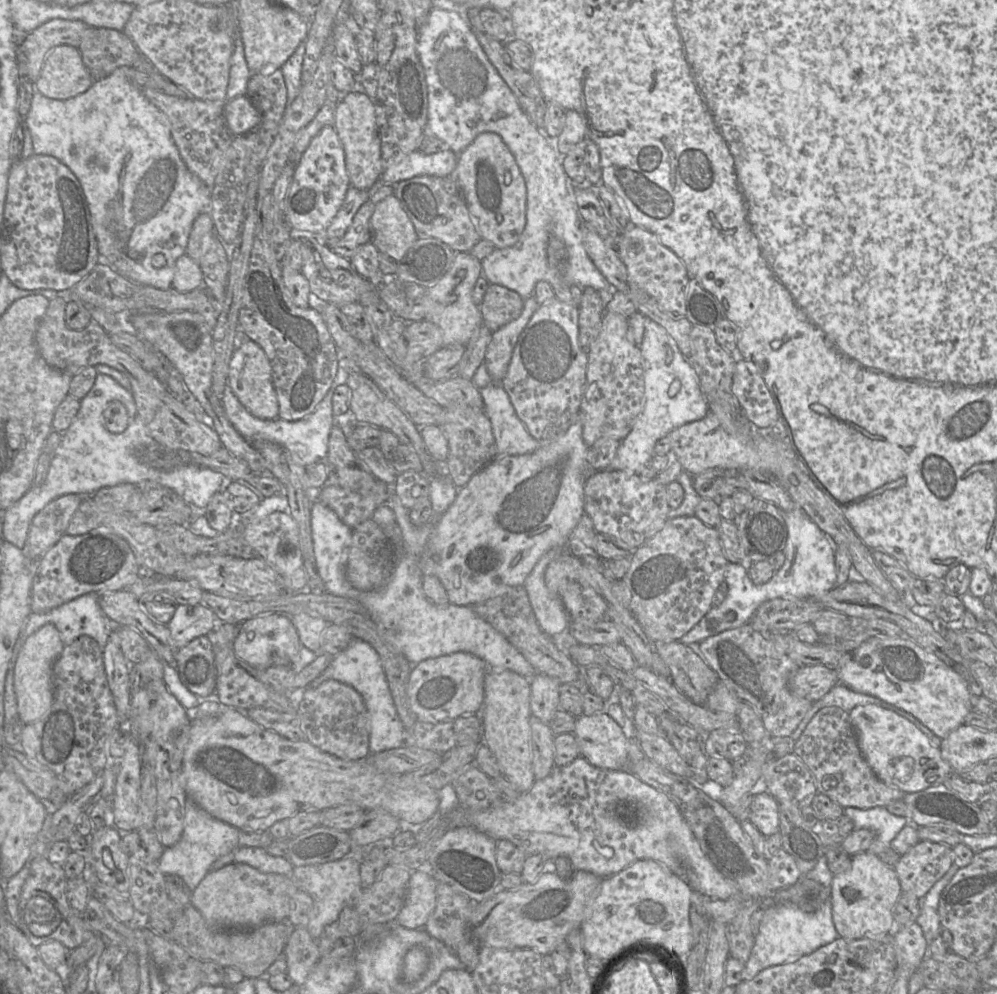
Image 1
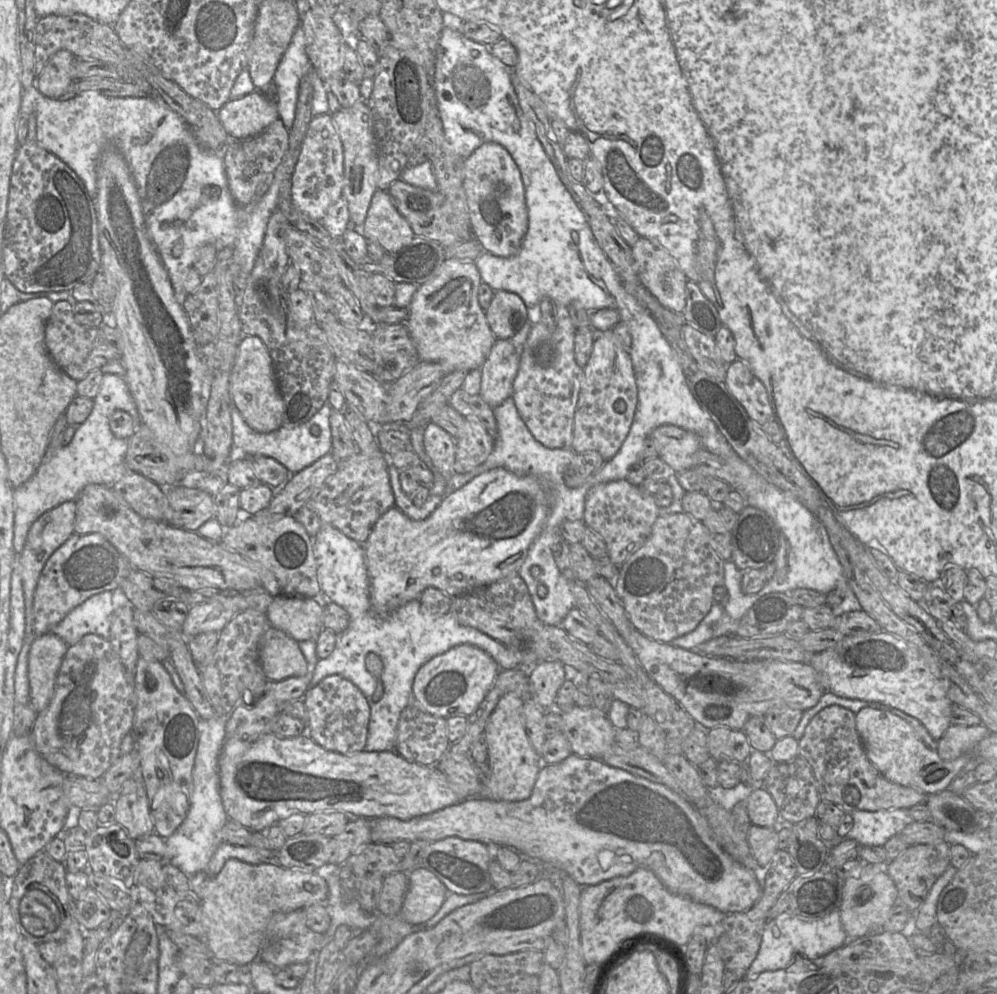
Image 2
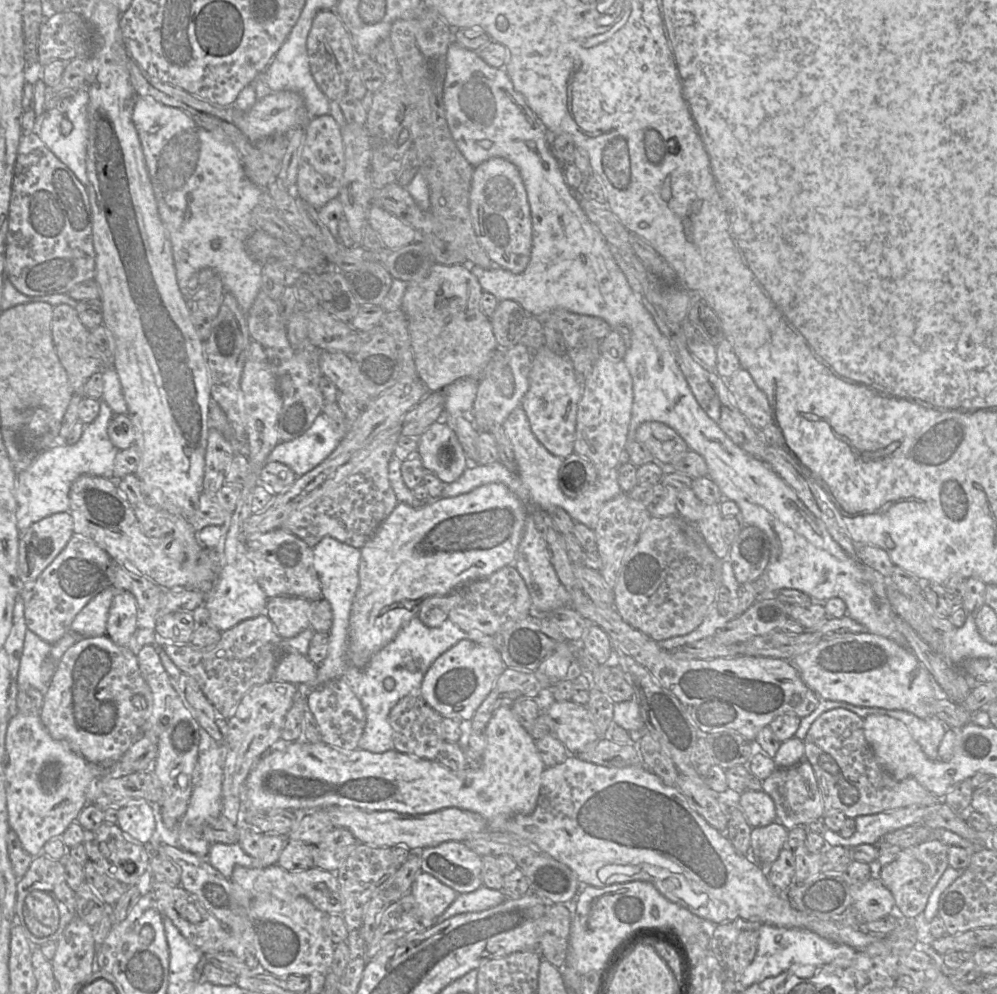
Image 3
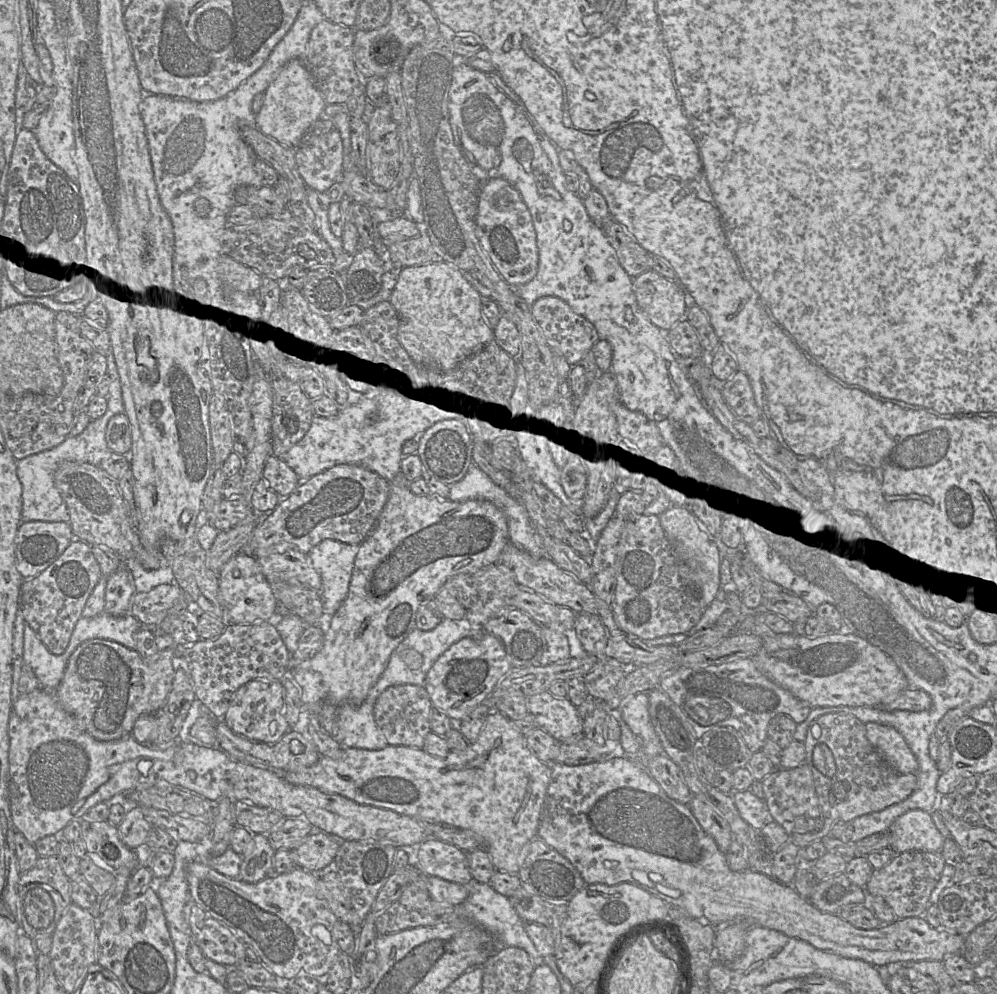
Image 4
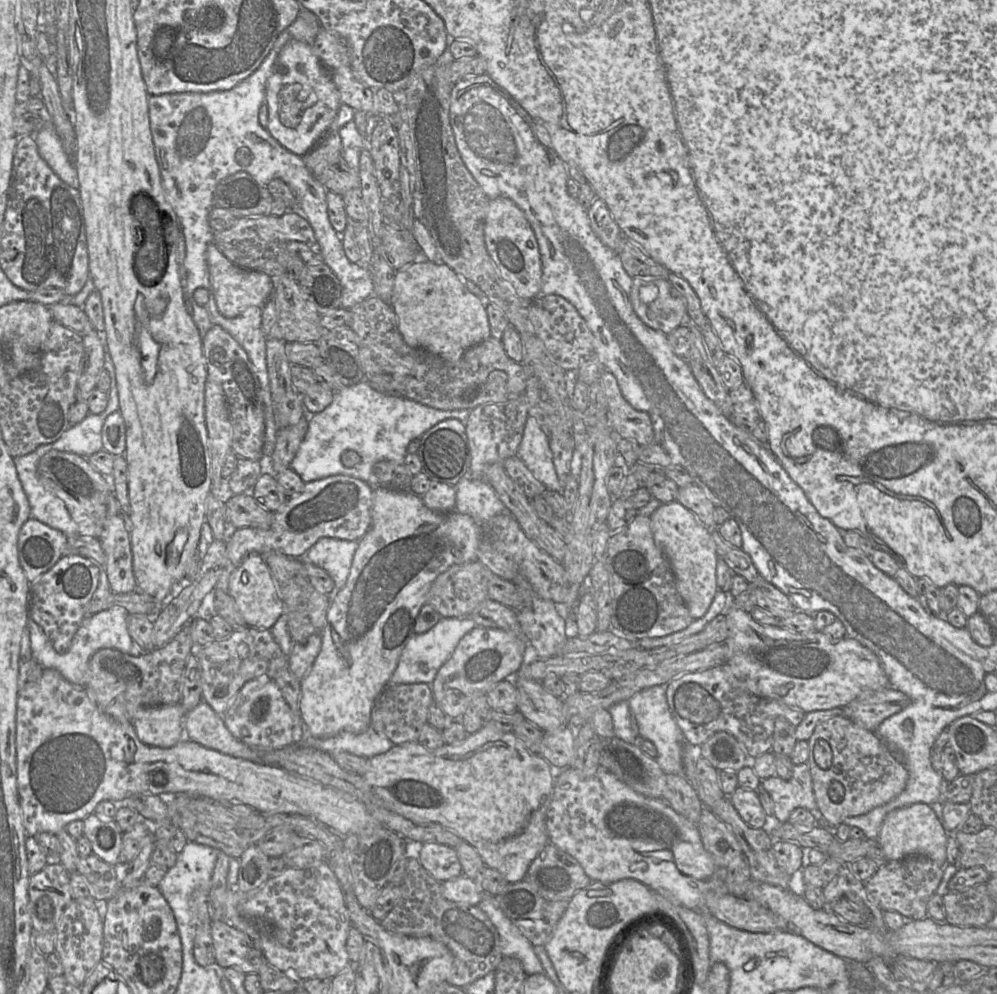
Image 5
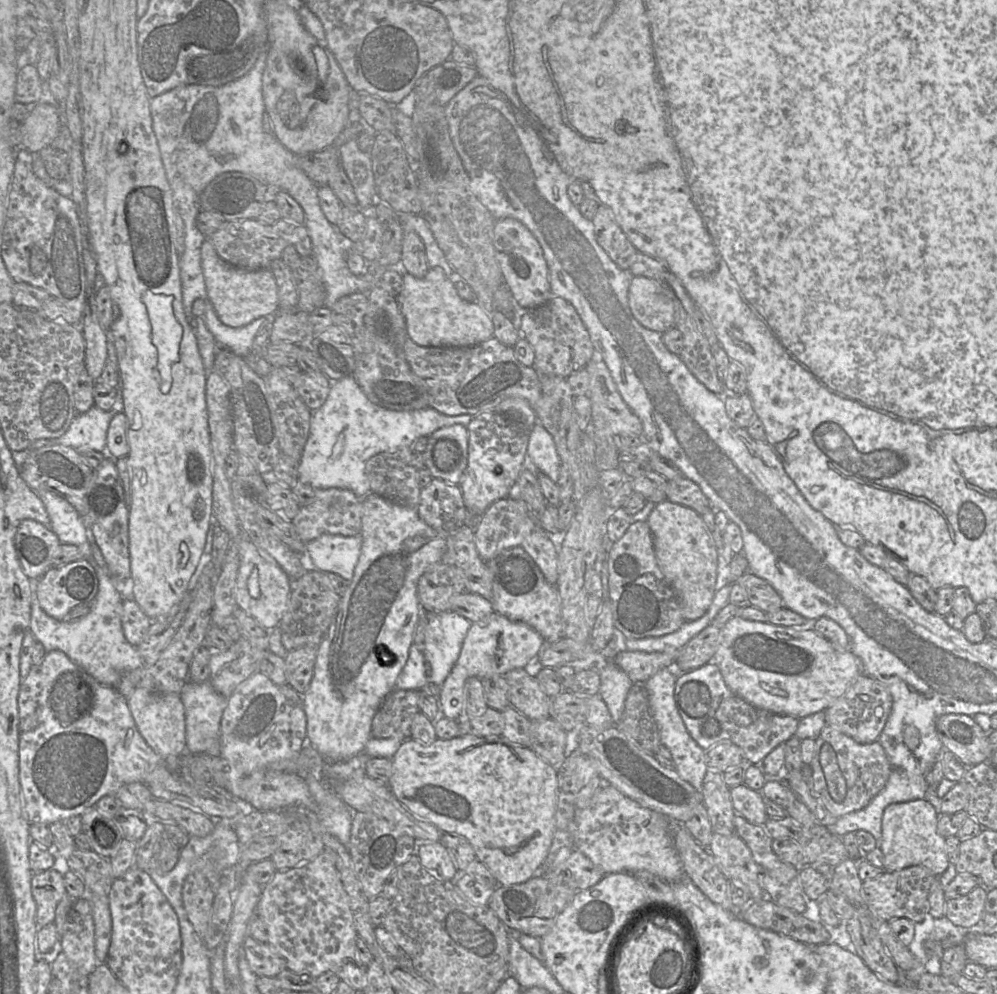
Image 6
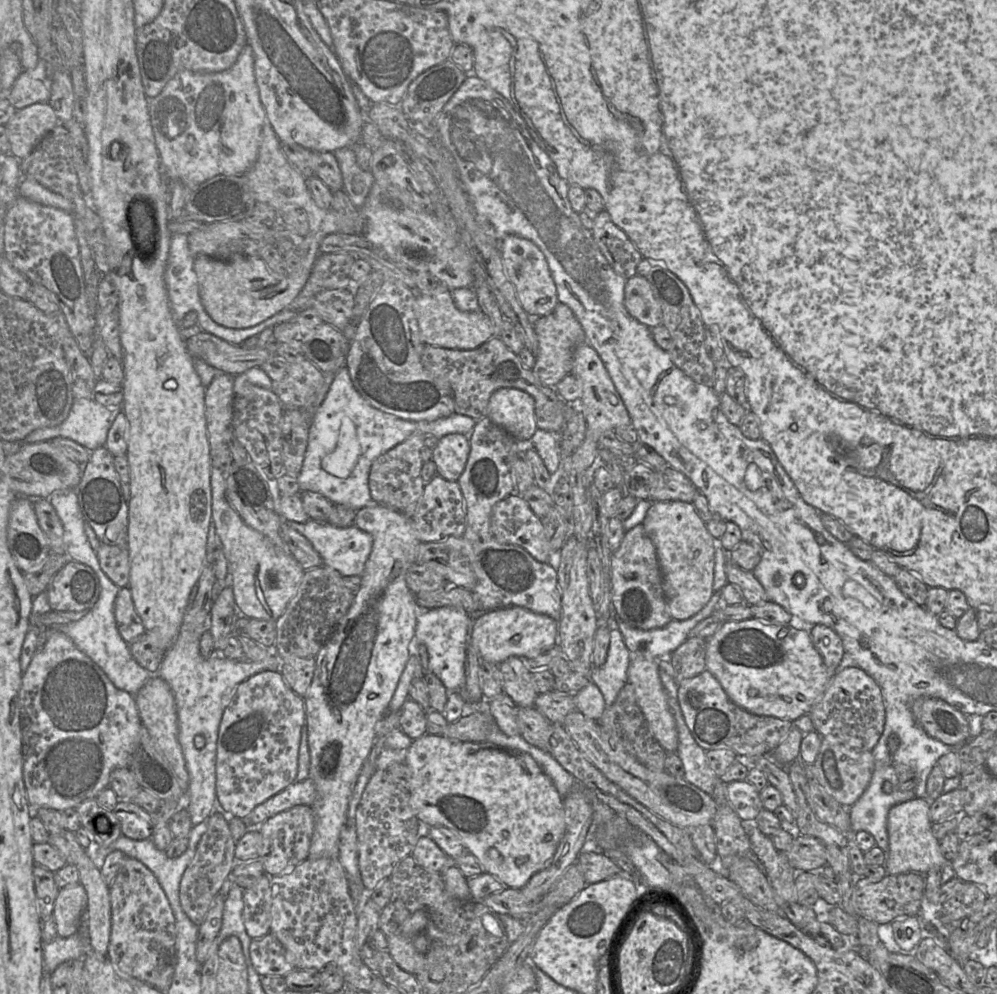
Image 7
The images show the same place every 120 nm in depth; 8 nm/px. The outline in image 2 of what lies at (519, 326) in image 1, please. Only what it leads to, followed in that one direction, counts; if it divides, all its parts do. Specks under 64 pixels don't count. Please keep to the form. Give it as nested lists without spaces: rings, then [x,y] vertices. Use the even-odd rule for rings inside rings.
[[[540,306],[530,308],[528,320],[521,330],[509,339],[496,339],[490,353],[481,366],[481,398],[493,409],[503,403],[507,398],[512,397],[513,382],[518,373],[520,358],[523,352],[525,341],[533,324],[540,322]]]

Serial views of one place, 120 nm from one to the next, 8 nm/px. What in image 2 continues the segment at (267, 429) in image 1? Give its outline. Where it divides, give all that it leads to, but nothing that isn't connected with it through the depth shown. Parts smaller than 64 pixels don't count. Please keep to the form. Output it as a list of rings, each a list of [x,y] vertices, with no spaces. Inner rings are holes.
[[[231,399],[232,447],[235,455],[245,458],[254,456],[267,456],[281,463],[290,474],[295,474],[310,466],[322,456],[331,453],[332,435],[330,427],[330,414],[332,407],[326,402],[322,408],[306,423],[294,428],[284,426],[269,432],[259,433],[254,431],[243,419],[239,410]]]

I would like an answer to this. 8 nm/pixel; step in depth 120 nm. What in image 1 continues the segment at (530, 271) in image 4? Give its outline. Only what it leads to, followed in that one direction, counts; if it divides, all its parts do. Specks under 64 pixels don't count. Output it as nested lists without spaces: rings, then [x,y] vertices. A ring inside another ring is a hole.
[[[482,132],[457,156],[453,177],[457,181],[475,227],[481,237],[490,241],[495,248],[513,246],[526,224],[526,185],[511,151],[495,132]]]

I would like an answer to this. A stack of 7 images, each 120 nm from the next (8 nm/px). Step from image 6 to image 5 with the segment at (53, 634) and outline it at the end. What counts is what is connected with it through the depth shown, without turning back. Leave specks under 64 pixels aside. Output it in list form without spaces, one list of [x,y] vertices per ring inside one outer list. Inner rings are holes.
[[[112,606],[96,614],[86,616],[73,636],[71,645],[65,653],[58,653],[52,646],[42,628],[28,618],[27,628],[30,636],[32,659],[35,659],[43,668],[57,670],[70,683],[84,687],[90,657],[101,648],[114,648],[123,653],[139,656],[142,648],[131,638],[127,629],[129,613],[120,606]]]

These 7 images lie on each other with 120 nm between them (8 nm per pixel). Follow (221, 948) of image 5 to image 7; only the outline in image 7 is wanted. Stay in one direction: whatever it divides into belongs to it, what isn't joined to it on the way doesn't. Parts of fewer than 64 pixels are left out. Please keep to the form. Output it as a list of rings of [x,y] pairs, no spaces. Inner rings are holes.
[[[272,933],[252,939],[249,951],[253,967],[260,976],[285,977],[297,970],[286,960],[283,945]]]

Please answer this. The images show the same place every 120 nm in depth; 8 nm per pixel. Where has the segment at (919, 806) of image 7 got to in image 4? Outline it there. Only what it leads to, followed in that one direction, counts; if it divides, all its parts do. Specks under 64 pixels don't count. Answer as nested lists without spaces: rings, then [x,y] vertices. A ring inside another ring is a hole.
[[[915,809],[899,816],[890,826],[891,848],[896,853],[908,851],[941,852],[944,838],[931,814]]]

